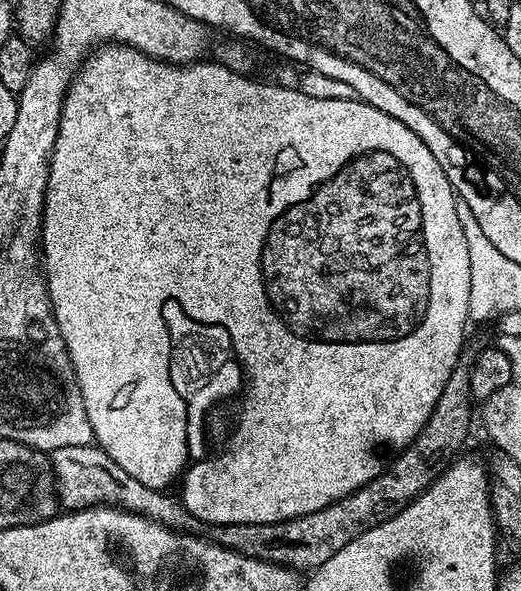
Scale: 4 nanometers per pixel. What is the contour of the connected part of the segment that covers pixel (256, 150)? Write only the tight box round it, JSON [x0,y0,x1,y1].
[40,44,470,526]

